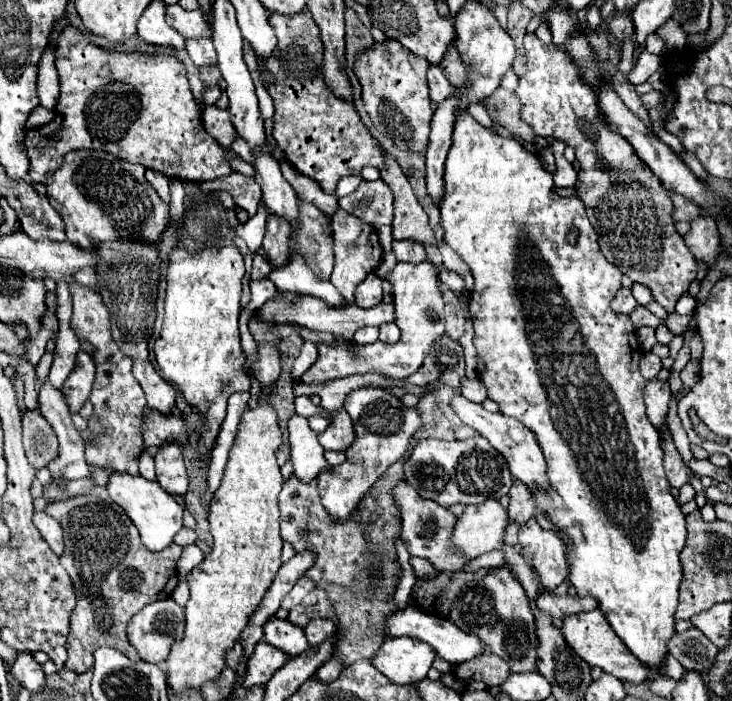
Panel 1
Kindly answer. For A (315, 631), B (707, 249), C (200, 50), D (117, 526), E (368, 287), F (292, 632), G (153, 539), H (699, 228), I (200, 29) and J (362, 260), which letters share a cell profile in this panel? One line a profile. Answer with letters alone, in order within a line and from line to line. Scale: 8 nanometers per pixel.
A
B H
C
D
E
F
G
I
J

